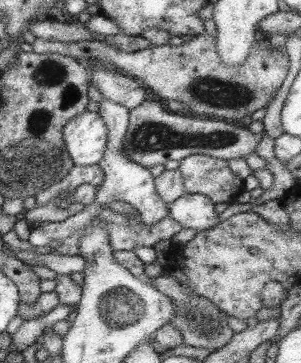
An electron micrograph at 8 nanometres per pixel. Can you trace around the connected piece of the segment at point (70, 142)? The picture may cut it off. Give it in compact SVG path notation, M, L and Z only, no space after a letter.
M83 112L63 126L63 144L73 166L99 164L107 144L107 128L99 114Z

